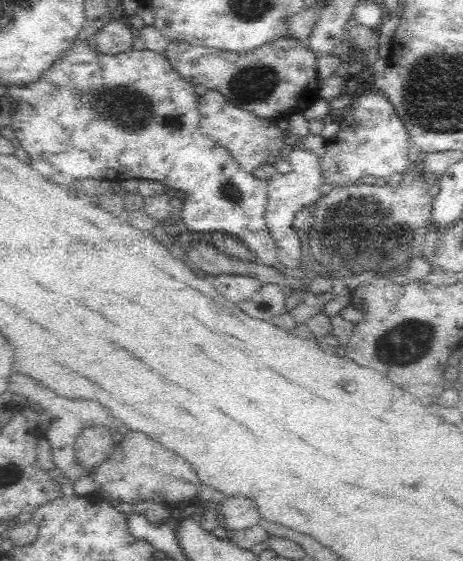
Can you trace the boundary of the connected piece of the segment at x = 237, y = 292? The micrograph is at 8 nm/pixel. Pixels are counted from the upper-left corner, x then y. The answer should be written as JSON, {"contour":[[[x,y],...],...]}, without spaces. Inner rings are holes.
{"contour":[[[219,275],[213,278],[213,286],[227,300],[242,304],[249,300],[261,286],[262,282],[247,275]]]}

